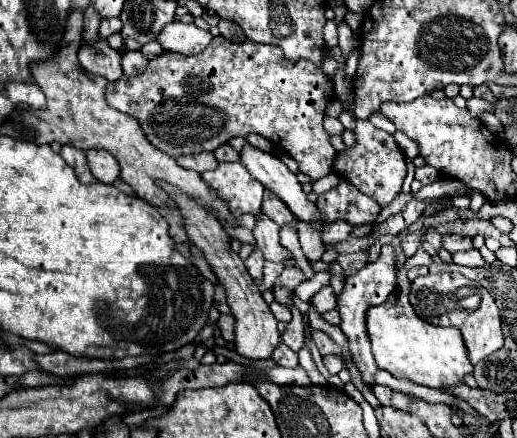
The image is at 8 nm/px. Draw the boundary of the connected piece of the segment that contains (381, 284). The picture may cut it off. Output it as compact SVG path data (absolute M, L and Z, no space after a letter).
M386 244L386 246L382 246L382 254L380 254L378 262L366 264L356 274L346 276L344 288L336 296L336 300L338 300L338 312L340 312L340 328L342 328L344 336L348 338L348 348L350 348L352 362L356 364L356 368L360 370L360 376L362 376L364 384L368 384L368 386L374 384L374 382L368 382L368 380L372 380L372 376L378 372L378 366L376 366L374 356L370 352L370 340L368 340L368 334L366 334L366 310L370 306L382 304L388 298L388 294L394 290L394 286L396 286L394 248Z

